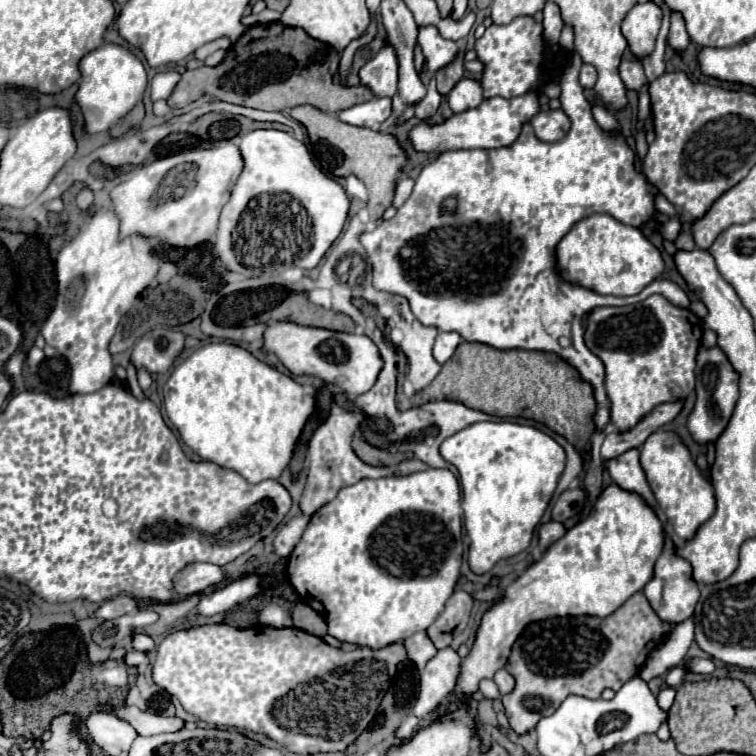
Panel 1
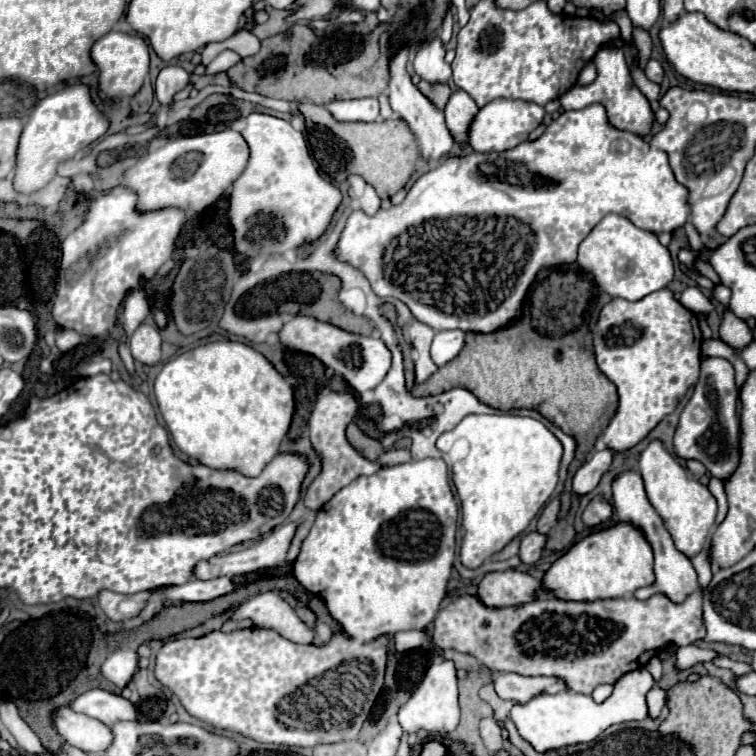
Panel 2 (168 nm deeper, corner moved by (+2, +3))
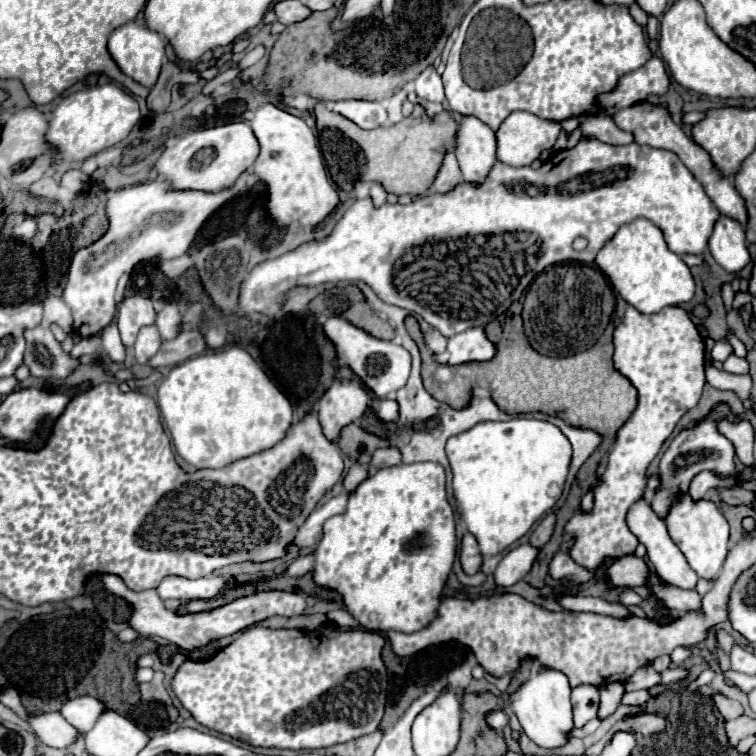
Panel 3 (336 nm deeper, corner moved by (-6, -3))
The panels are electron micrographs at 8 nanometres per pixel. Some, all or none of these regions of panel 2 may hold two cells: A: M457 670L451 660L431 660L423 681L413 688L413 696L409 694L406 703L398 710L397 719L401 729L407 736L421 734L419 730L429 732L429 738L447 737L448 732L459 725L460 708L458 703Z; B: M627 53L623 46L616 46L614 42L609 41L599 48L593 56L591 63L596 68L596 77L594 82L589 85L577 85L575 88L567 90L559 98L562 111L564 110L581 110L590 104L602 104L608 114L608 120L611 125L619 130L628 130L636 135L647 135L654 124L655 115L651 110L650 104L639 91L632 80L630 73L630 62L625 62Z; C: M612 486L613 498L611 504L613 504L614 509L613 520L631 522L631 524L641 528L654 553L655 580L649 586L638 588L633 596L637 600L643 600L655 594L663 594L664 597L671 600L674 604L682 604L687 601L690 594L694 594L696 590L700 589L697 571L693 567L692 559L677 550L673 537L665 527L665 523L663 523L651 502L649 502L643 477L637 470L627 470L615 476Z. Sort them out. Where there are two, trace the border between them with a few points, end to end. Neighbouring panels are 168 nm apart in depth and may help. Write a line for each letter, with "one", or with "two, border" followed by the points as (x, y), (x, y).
A: one
B: one
C: one

